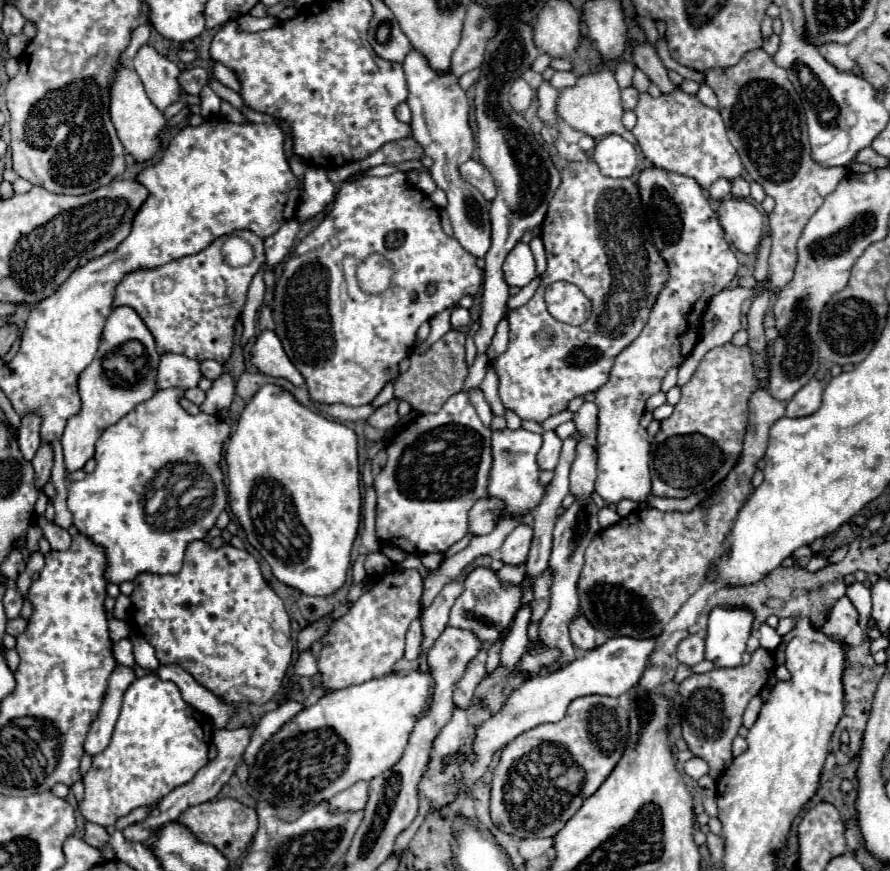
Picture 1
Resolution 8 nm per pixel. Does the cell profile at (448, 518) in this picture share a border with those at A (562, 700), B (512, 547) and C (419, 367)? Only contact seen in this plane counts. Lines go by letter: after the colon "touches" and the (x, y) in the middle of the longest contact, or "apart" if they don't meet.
A: apart
B: apart
C: touches (442, 405)

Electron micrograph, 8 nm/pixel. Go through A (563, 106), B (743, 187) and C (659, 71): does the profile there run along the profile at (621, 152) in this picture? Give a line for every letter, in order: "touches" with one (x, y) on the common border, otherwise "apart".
A: touches (619, 135)
B: apart
C: apart

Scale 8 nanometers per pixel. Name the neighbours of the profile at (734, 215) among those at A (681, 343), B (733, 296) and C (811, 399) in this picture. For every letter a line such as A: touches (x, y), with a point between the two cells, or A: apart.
A: touches (722, 228)
B: apart
C: apart

